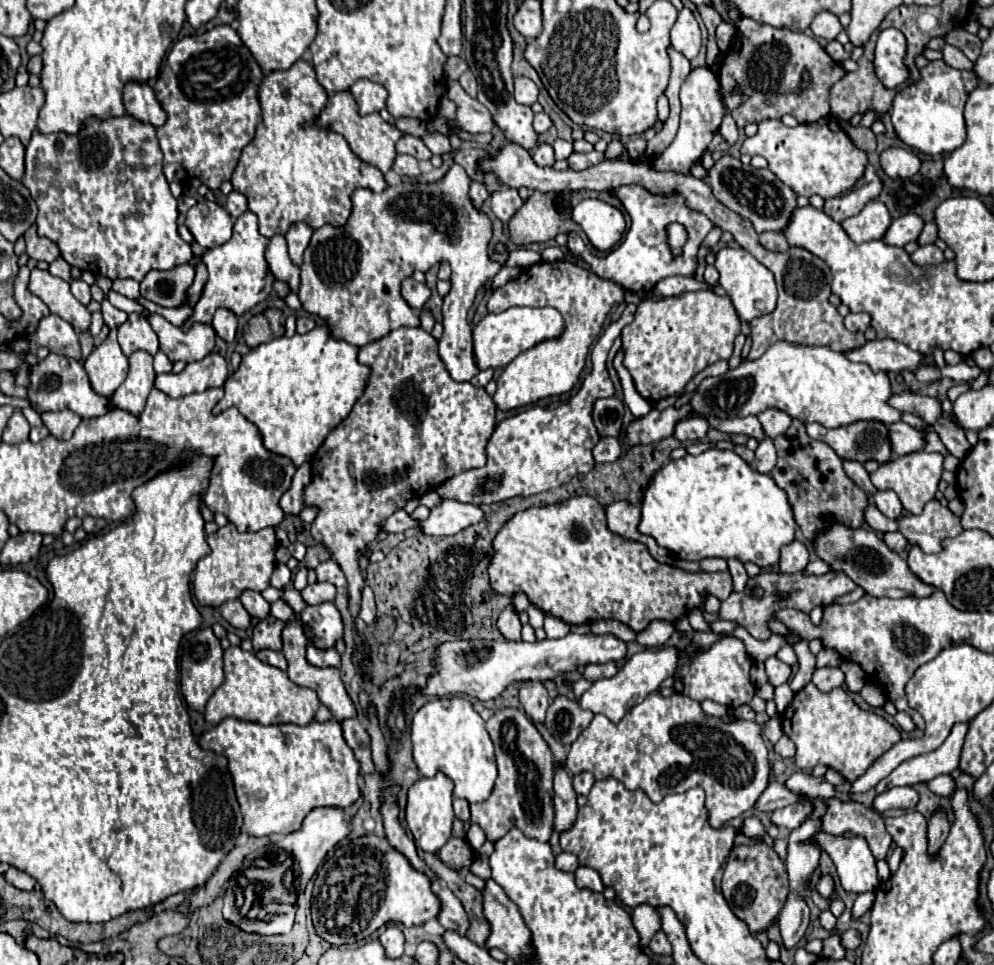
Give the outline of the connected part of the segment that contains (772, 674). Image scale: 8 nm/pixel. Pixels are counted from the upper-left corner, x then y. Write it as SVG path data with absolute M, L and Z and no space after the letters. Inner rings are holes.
M770 656L770 658L766 658L766 674L768 674L768 682L772 686L780 686L780 684L788 682L788 678L792 676L792 670L788 664Z

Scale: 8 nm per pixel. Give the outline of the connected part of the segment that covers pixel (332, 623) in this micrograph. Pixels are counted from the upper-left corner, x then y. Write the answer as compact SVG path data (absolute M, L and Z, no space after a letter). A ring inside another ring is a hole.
M334 602L306 606L300 612L308 644L316 648L332 648L342 638L342 618Z

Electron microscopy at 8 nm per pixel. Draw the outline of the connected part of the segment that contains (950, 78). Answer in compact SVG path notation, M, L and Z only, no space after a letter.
M944 60L930 62L924 68L924 90L918 84L906 86L900 90L892 102L890 116L892 116L892 126L898 134L898 138L922 152L922 154L948 154L956 150L958 146L964 144L966 140L966 126L964 126L964 104L970 96L970 92L978 86L976 74L970 72L960 72L944 64Z

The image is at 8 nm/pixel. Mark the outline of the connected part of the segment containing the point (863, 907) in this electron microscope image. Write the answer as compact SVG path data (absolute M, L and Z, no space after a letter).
M864 892L864 894L860 894L860 896L856 898L856 902L854 902L852 916L856 918L858 914L864 914L864 912L868 912L868 910L872 908L872 904L874 904L874 898L876 898L876 894L874 894L874 892Z

